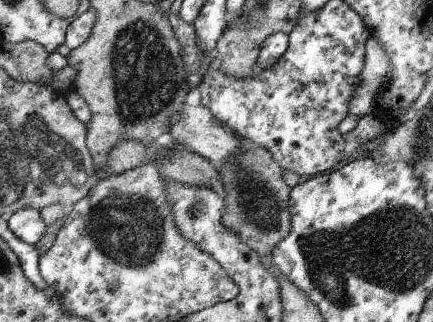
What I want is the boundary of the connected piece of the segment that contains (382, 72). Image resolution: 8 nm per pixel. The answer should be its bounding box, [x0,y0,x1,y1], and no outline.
[348,36,390,118]

